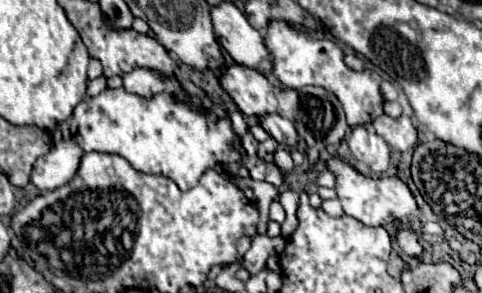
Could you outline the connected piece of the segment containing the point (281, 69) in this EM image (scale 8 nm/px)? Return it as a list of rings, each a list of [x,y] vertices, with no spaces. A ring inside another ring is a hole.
[[[271,22],[265,36],[265,44],[275,56],[273,74],[281,80],[281,84],[293,90],[303,86],[321,86],[327,92],[335,94],[345,110],[347,124],[351,128],[361,124],[365,126],[383,114],[383,96],[379,92],[381,76],[373,70],[353,72],[351,68],[347,68],[343,62],[343,50],[333,40],[329,38],[317,40],[303,30],[287,26],[285,22]]]

